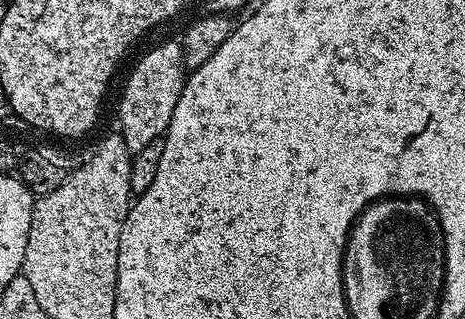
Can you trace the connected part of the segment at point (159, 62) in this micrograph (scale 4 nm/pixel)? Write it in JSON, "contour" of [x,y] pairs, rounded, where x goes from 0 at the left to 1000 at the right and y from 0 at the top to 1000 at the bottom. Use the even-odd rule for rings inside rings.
{"contour":[[[378,125],[355,129],[312,166],[269,254],[260,320],[252,329],[252,379],[260,433],[273,448],[280,483],[308,473],[316,448],[353,433],[363,408],[368,361],[376,361],[376,323],[398,270],[402,229],[394,213],[389,144]]]}

